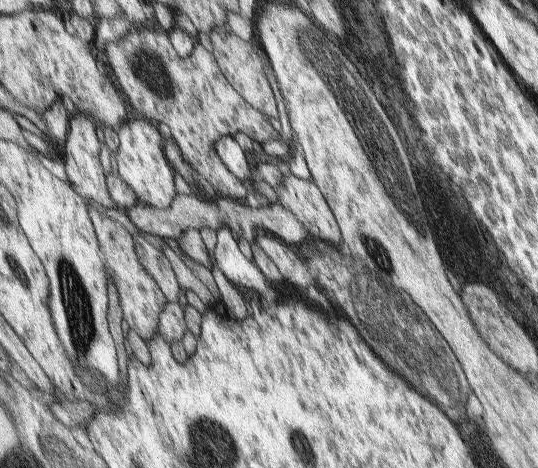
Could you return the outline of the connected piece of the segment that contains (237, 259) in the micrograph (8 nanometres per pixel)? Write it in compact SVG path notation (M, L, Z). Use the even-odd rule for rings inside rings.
M219 227L217 231L215 261L219 271L236 288L247 287L262 294L271 286L270 279L257 267L257 264L243 255L243 251L237 245L237 238L232 236L226 227Z

